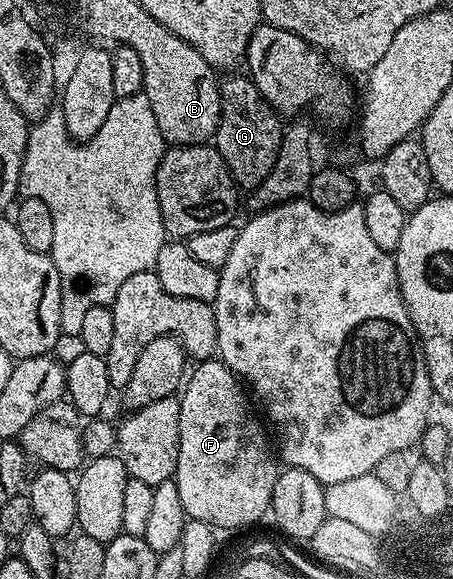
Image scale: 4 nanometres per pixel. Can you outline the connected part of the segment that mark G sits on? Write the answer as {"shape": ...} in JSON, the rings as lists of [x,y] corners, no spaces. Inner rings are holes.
{"shape":[[[236,74],[225,75],[228,77],[225,80],[223,77],[219,81],[220,121],[216,127],[214,146],[222,154],[222,158],[230,170],[230,174],[236,180],[237,185],[241,189],[255,190],[262,182],[262,178],[266,178],[266,174],[270,174],[270,166],[274,166],[274,158],[278,158],[282,135],[282,120],[276,109],[266,102],[266,98],[258,90],[258,86],[254,86],[252,79],[244,74],[241,74],[241,76],[232,75]]]}

